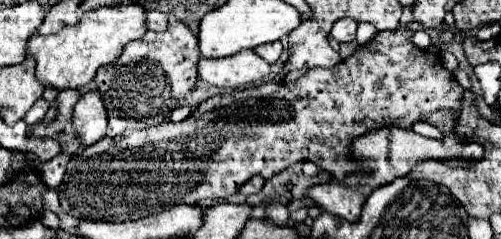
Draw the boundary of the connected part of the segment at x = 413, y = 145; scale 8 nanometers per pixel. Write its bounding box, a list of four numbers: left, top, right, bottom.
[308,127,484,223]

